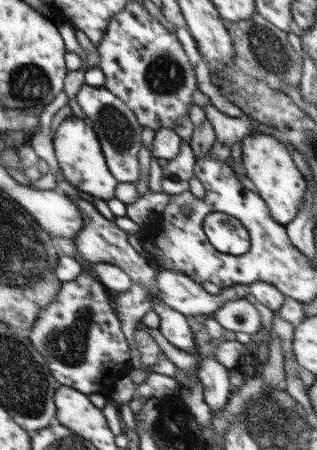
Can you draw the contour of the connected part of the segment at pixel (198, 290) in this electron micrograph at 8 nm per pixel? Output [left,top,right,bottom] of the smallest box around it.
[155,270,249,316]

